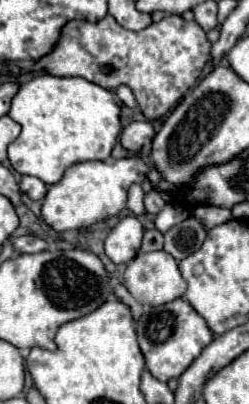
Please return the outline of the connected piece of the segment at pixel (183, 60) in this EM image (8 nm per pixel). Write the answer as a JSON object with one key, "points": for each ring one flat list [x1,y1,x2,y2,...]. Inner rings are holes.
{"points":[[113,16,91,24,85,20,69,22,51,54,33,62,27,70,47,70,55,76,81,76,107,90,127,84,147,120,163,118,193,86,197,86,209,62,211,42,203,28,181,16,165,16,161,22,133,32,115,22]]}

